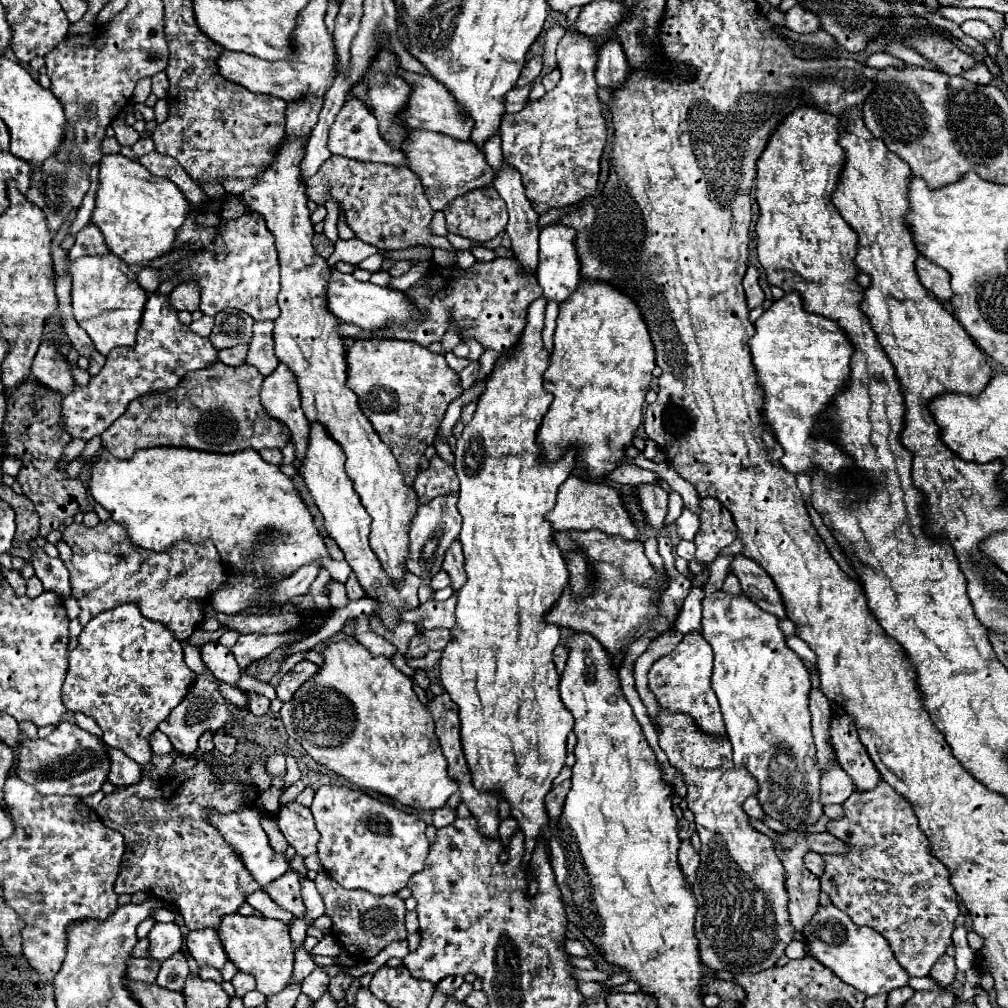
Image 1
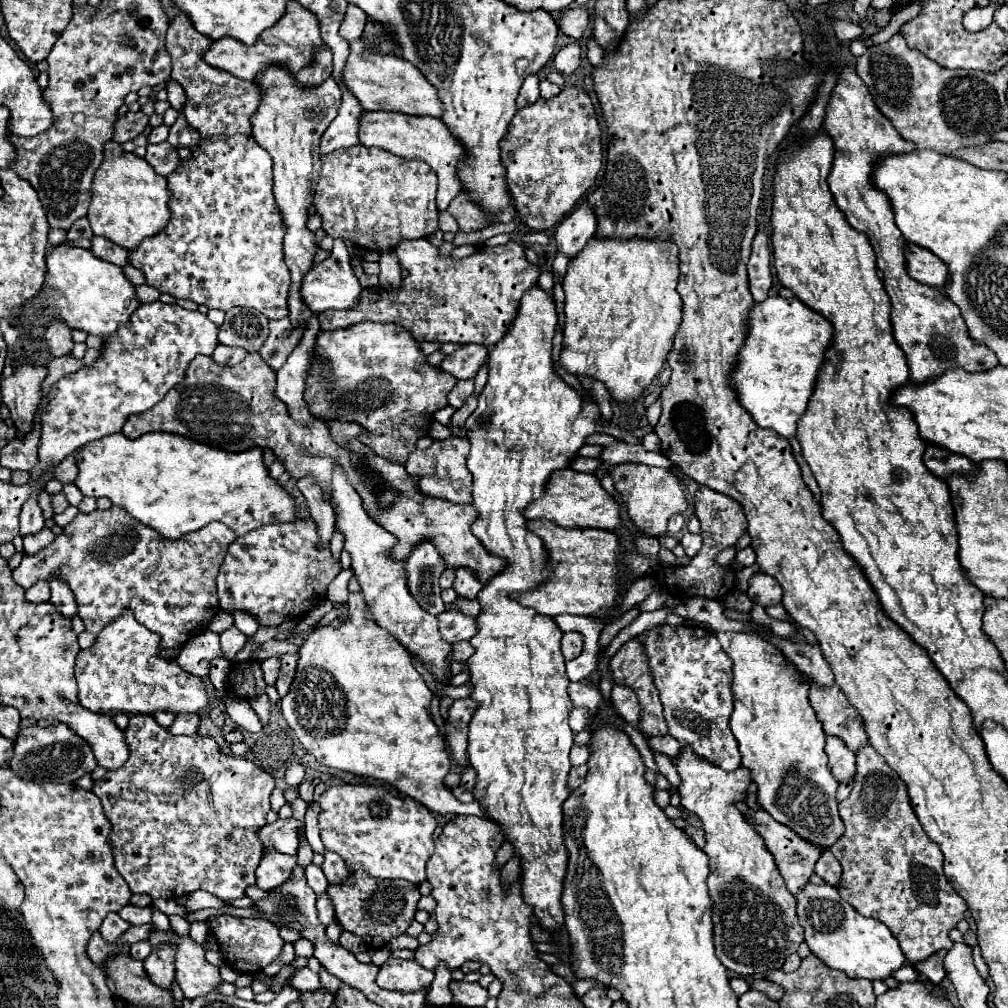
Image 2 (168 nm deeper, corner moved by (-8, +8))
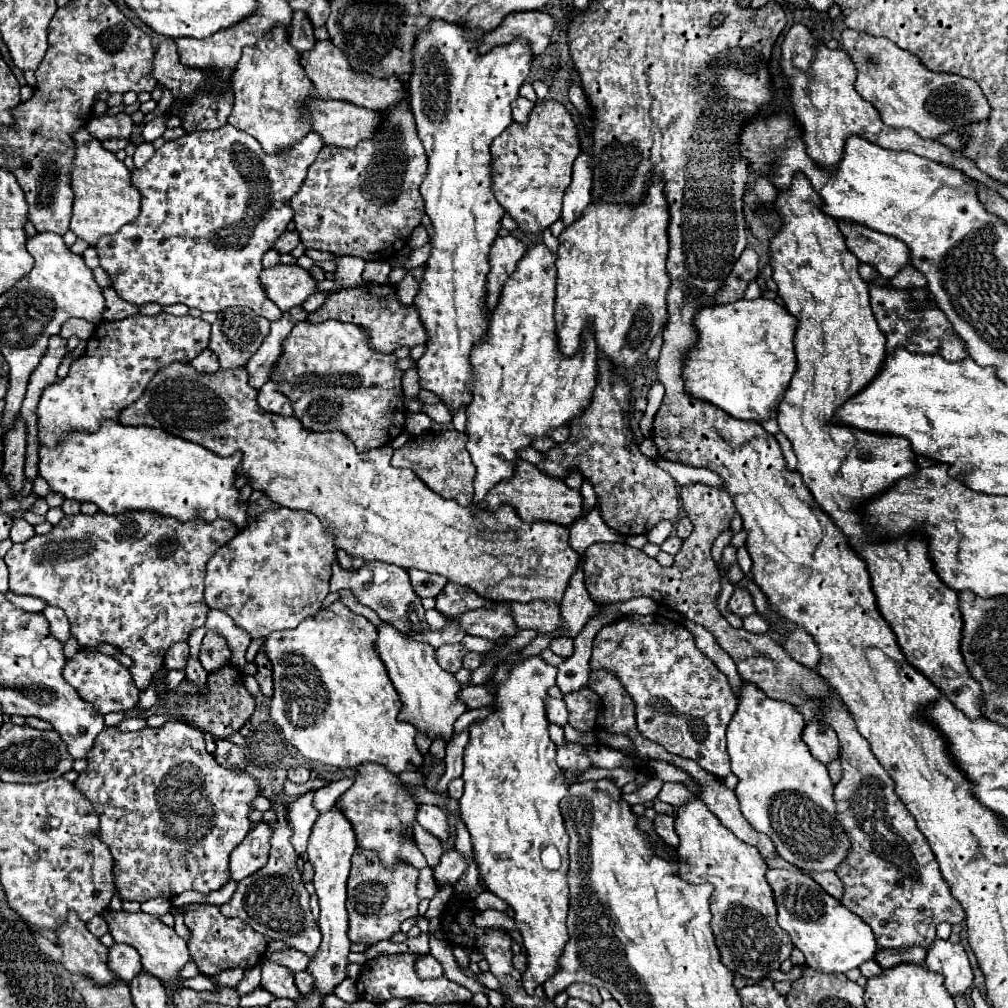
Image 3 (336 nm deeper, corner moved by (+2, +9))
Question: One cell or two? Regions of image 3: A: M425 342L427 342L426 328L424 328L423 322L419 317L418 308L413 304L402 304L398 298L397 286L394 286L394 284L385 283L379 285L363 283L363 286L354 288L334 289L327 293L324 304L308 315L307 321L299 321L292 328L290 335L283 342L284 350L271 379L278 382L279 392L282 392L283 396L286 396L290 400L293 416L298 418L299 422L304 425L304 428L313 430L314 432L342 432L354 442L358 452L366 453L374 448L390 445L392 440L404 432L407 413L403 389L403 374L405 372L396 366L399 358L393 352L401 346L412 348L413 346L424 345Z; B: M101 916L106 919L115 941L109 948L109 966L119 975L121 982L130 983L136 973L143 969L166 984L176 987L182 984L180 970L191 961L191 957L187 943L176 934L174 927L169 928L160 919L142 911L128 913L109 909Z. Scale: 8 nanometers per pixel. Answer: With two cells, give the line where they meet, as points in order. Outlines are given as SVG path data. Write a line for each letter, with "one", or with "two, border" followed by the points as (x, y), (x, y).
A: two, border (307, 321), (320, 323), (329, 318), (360, 325), (375, 350), (392, 353)
B: two, border (115, 943), (122, 942), (133, 947), (140, 956), (143, 968)

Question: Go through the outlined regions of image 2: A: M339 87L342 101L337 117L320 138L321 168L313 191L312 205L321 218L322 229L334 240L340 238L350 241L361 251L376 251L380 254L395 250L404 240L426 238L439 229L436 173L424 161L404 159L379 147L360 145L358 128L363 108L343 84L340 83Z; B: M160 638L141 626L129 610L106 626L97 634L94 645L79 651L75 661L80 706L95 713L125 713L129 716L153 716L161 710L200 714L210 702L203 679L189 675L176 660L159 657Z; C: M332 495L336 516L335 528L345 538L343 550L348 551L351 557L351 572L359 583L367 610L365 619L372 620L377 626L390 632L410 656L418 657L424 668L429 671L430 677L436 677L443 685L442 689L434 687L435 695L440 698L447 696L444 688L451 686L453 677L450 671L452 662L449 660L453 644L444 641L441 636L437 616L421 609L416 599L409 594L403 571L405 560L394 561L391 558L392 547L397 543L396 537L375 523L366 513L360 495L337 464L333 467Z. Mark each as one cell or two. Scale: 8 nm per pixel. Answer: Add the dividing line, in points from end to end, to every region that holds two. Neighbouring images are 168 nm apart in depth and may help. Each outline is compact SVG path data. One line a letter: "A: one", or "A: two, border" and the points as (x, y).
A: two, border (358, 144), (339, 148), (321, 154)
B: one
C: one

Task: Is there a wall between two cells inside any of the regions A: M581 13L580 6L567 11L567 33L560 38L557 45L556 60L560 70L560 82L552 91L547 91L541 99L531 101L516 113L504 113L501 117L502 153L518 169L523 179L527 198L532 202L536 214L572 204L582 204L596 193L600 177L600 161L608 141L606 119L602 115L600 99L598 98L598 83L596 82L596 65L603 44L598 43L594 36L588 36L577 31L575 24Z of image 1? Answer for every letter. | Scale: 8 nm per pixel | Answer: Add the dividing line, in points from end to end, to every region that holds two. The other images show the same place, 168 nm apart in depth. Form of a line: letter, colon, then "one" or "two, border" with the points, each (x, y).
A: one

